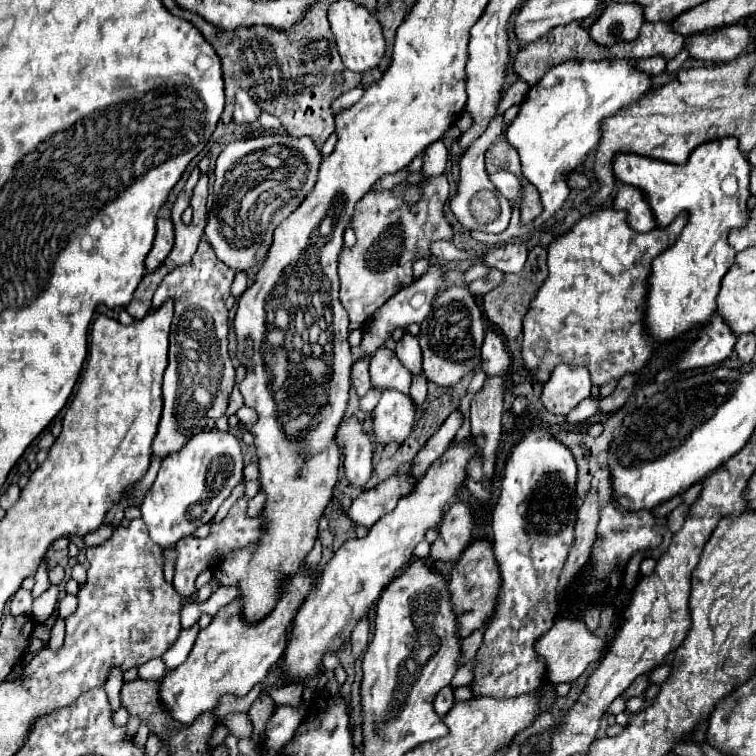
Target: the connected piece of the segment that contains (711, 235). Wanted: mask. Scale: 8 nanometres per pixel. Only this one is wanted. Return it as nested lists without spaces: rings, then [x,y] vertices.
[[[734,137],[710,141],[696,147],[684,165],[640,157],[634,153],[616,153],[612,159],[614,177],[626,185],[644,191],[658,225],[672,223],[678,213],[688,211],[688,223],[674,243],[652,261],[648,287],[646,325],[656,341],[674,339],[698,323],[708,323],[716,311],[720,281],[732,267],[736,251],[728,245],[728,231],[746,227],[750,219],[750,163],[740,153]]]

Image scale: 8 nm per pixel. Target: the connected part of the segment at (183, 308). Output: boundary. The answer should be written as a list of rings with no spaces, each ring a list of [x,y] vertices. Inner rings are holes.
[[[206,239],[200,241],[196,255],[192,261],[184,267],[176,267],[164,277],[164,283],[156,289],[156,295],[152,299],[154,309],[162,305],[166,299],[174,299],[174,319],[172,319],[172,329],[170,329],[170,355],[168,355],[168,367],[164,371],[164,385],[162,385],[162,395],[164,395],[164,409],[162,409],[162,419],[158,425],[158,433],[152,443],[152,451],[158,457],[170,455],[172,451],[178,451],[188,435],[192,431],[202,431],[202,419],[218,419],[226,415],[228,409],[228,399],[234,387],[234,365],[228,355],[228,309],[226,309],[226,299],[230,297],[230,285],[234,281],[236,271],[232,267],[226,267],[216,259],[210,243]],[[202,387],[218,387],[214,393],[214,401],[210,407],[202,413]]]

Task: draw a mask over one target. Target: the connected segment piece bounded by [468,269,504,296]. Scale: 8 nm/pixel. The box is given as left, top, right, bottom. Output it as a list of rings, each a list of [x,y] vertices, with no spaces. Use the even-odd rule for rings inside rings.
[[[492,269],[487,276],[474,280],[468,286],[470,293],[474,296],[483,295],[494,289],[503,281],[503,272]]]

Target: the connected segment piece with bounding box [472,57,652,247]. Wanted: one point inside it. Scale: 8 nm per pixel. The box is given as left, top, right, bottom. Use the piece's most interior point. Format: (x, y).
(560, 121)

